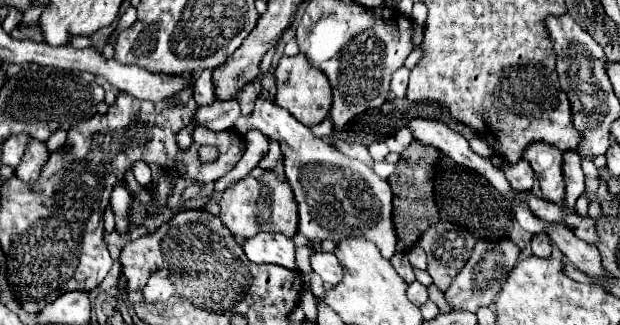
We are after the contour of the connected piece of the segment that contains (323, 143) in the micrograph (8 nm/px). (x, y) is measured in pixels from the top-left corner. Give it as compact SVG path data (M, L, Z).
M258 93L254 109L246 117L238 117L234 125L242 135L256 129L280 143L284 153L286 179L296 195L300 227L298 231L312 243L330 239L340 243L348 237L364 237L372 241L384 259L396 253L396 227L392 219L392 189L386 179L378 177L372 167L346 157L326 139L316 137L306 125L296 121L286 109Z

